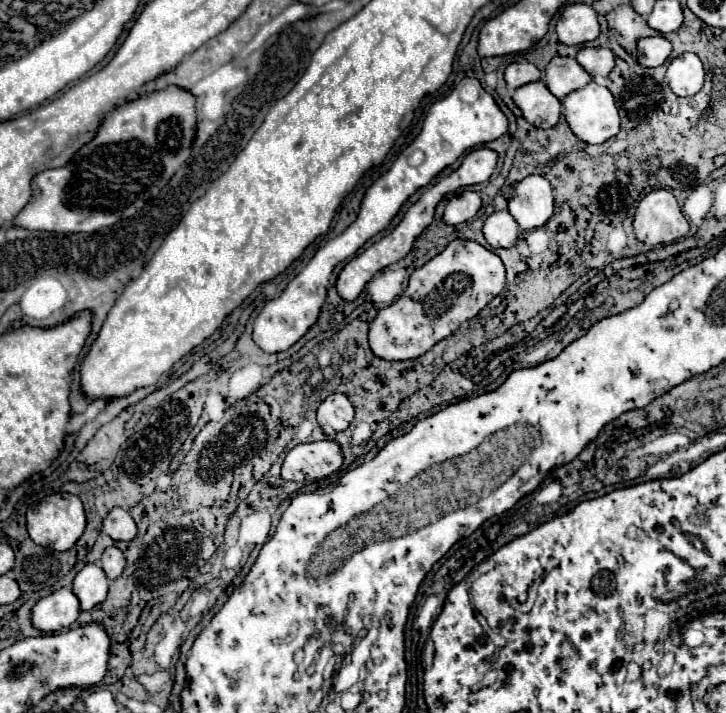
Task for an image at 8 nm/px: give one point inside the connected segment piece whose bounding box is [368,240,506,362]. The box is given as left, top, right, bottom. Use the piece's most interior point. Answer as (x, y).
(454, 286)

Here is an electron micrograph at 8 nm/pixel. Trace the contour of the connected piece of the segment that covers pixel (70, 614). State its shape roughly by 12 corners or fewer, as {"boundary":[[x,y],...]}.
{"boundary":[[62,588],[34,604],[32,626],[44,634],[76,622],[78,598]]}

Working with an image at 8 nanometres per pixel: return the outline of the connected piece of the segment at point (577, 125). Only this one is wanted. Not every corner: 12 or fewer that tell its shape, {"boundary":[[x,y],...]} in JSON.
{"boundary":[[596,82],[562,106],[572,132],[602,144],[620,130],[614,98]]}

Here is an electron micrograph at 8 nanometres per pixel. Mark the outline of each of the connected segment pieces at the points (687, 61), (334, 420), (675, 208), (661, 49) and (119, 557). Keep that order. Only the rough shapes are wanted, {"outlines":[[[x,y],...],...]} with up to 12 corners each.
{"outlines":[[[692,52],[668,64],[674,94],[694,96],[704,84],[702,60]],[[330,394],[318,408],[326,434],[342,432],[354,420],[346,394]],[[670,190],[646,194],[634,234],[650,246],[688,234],[688,220]],[[664,36],[638,42],[642,66],[654,68],[668,60],[672,42]],[[106,548],[100,566],[110,580],[122,574],[126,564],[118,548]]]}

